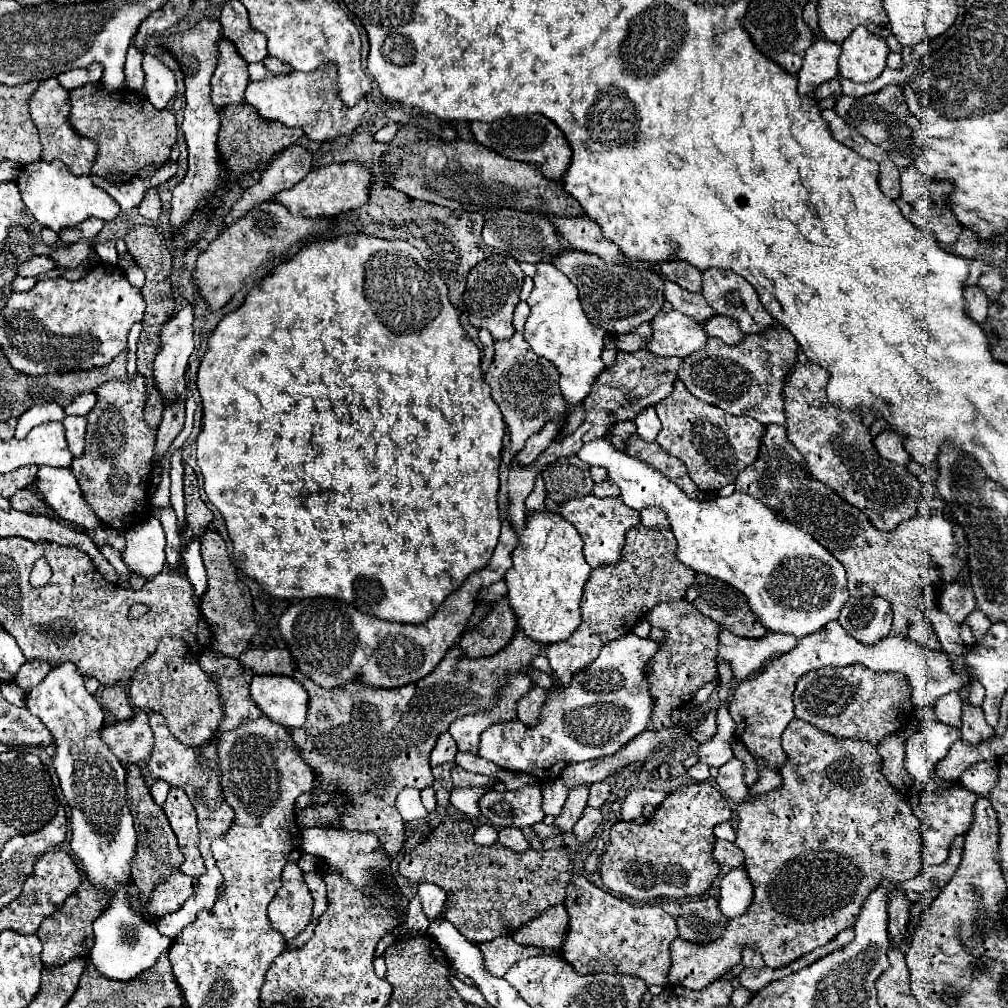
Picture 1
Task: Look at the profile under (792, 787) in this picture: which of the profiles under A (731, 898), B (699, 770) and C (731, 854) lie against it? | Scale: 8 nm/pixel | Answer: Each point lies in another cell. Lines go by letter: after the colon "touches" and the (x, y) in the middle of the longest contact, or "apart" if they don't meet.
A: touches (752, 892)
B: apart
C: touches (741, 851)

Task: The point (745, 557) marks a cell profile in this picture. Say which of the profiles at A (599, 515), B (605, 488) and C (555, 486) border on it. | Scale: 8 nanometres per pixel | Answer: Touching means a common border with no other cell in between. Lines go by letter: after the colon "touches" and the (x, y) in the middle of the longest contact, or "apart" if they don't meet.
A: touches (626, 505)
B: touches (615, 485)
C: touches (583, 460)

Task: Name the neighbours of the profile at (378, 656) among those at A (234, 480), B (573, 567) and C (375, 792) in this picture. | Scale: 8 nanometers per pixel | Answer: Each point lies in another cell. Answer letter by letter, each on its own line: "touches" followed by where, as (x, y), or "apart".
A: touches (403, 622)
B: touches (511, 558)
C: touches (371, 686)

